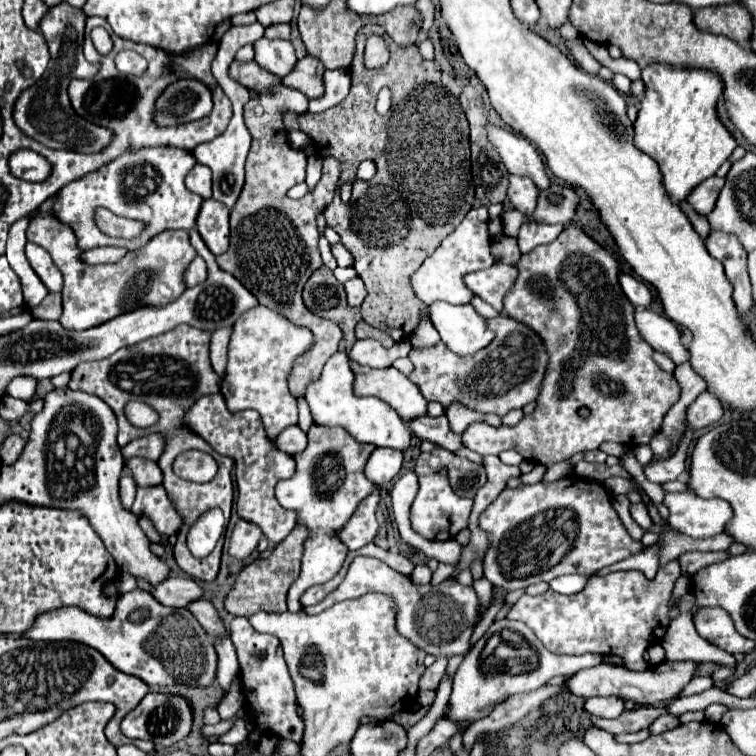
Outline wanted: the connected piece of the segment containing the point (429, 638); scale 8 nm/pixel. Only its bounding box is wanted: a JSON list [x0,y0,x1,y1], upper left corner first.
[304,556,484,658]

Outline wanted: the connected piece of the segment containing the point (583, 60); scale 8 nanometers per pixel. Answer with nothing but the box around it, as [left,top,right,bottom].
[566,42,602,74]

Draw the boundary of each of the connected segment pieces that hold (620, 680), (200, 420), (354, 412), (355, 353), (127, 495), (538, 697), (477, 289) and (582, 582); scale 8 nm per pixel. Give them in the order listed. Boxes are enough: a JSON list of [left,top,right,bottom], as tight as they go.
[[564,660,698,706],[184,394,296,546],[304,352,410,450],[350,340,410,368],[120,474,136,508],[464,686,562,750],[464,263,518,312],[549,576,586,594]]

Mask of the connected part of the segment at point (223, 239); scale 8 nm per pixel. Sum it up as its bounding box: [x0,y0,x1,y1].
[196,200,230,254]

